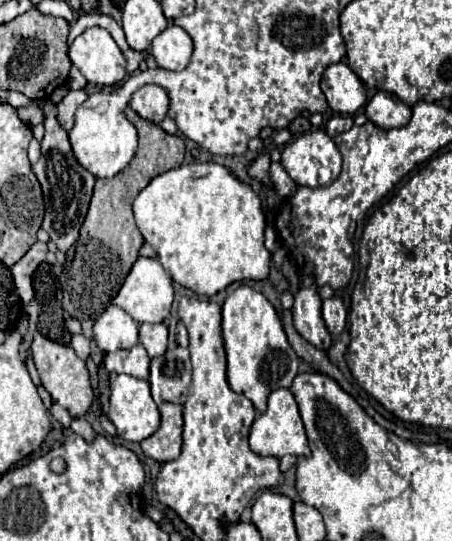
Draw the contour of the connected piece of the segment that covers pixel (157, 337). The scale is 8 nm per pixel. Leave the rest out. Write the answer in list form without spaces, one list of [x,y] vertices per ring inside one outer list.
[[[142,323],[140,325],[140,343],[144,345],[148,357],[160,357],[168,345],[168,327],[164,323]]]

